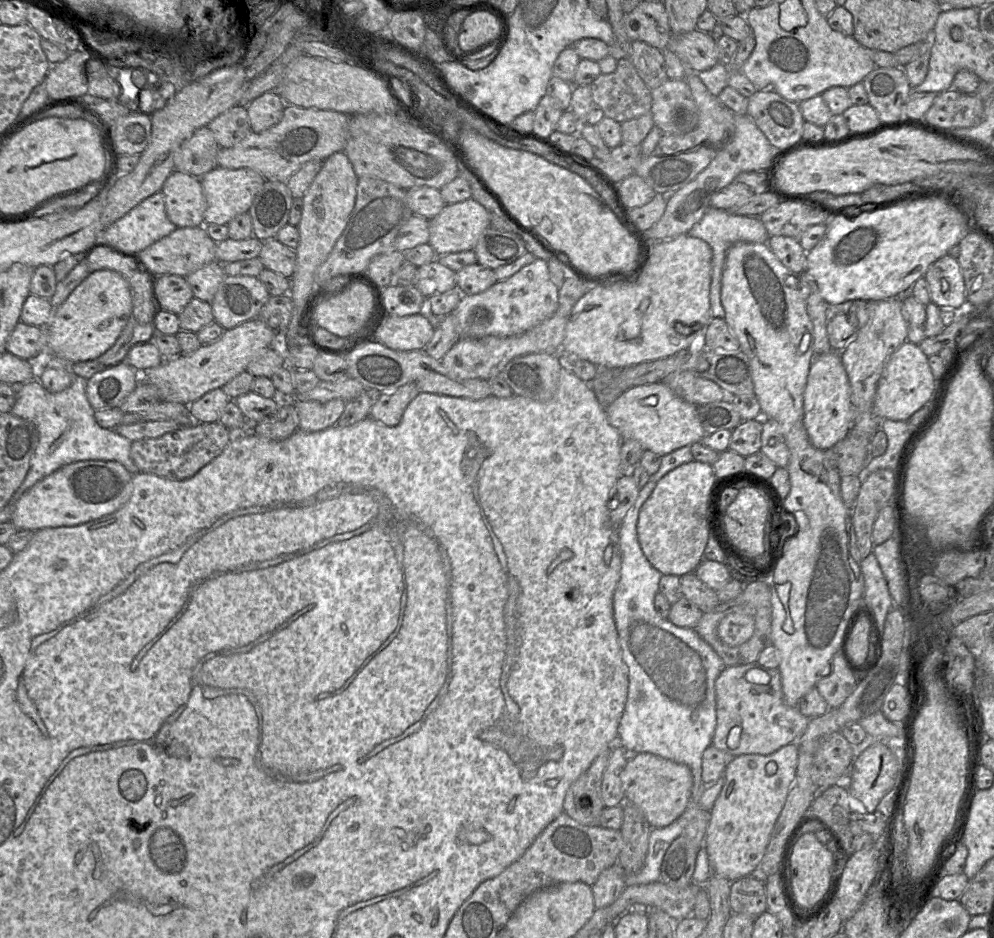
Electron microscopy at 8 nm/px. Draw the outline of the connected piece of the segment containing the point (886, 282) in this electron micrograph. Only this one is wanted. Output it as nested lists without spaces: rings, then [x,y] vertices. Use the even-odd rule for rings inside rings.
[[[936,194],[909,199],[896,206],[862,213],[855,218],[831,217],[821,241],[806,257],[806,272],[816,281],[819,292],[829,305],[847,301],[864,300],[877,302],[897,298],[920,278],[929,267],[971,233],[970,217],[950,197]]]

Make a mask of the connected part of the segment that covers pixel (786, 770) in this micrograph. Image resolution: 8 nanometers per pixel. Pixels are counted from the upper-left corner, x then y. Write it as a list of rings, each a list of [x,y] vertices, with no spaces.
[[[790,743],[770,755],[728,756],[726,780],[711,809],[704,847],[713,874],[730,882],[749,876],[761,862],[774,825],[794,784],[798,746]]]

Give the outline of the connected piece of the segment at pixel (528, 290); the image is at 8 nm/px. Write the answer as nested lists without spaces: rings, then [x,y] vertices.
[[[535,259],[510,278],[497,281],[486,291],[474,295],[462,295],[457,307],[450,313],[456,319],[456,331],[460,339],[486,336],[514,336],[540,324],[558,307],[558,288],[551,281],[548,263]]]

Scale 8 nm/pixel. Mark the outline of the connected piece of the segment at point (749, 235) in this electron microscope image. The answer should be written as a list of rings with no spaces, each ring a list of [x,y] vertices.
[[[710,207],[702,219],[688,231],[687,235],[704,240],[712,249],[710,309],[712,317],[725,319],[725,310],[721,302],[721,288],[722,272],[729,249],[738,242],[767,243],[769,234],[759,217],[735,215],[723,209]]]

